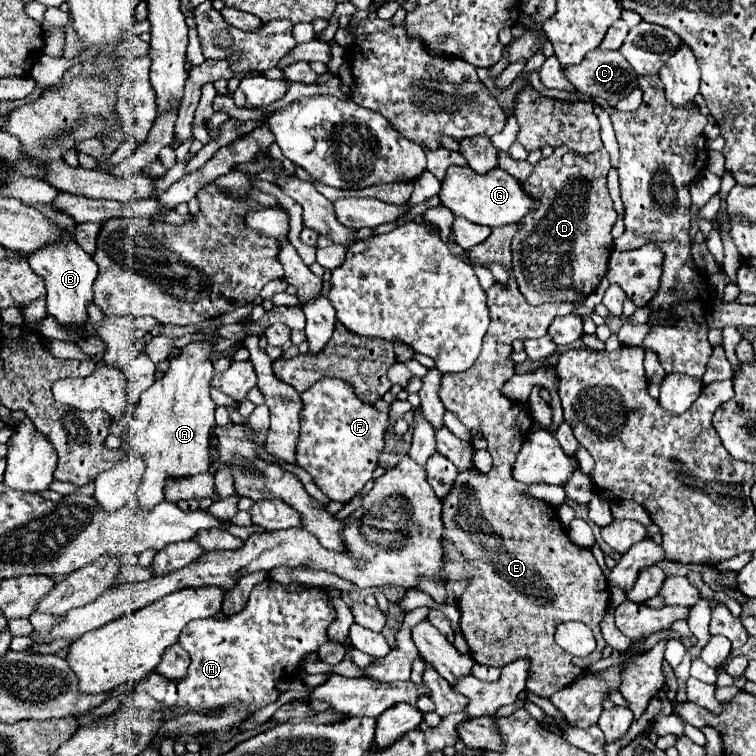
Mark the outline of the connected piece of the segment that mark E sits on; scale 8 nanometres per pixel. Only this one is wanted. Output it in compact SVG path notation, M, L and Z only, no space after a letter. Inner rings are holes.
M509 278L509 288L491 286L491 288L487 290L487 304L489 304L491 324L489 324L489 330L487 330L487 334L485 334L483 350L481 350L477 362L475 362L469 370L465 370L465 372L459 372L459 374L443 374L441 386L439 386L439 400L445 404L445 408L447 408L449 412L453 412L467 428L481 428L481 432L483 432L483 436L485 436L485 440L487 440L487 450L489 450L491 456L493 456L493 468L491 468L489 474L481 474L477 468L467 470L467 472L459 472L457 482L455 482L455 486L453 486L453 492L449 492L449 494L445 496L445 500L443 500L443 522L445 522L445 568L443 568L443 572L445 572L445 580L449 580L449 582L463 580L463 578L469 578L469 580L471 580L469 586L467 586L467 590L463 592L459 604L457 604L459 610L461 610L461 632L463 632L463 636L465 636L465 640L467 640L471 658L473 658L477 664L483 664L483 666L497 666L497 668L503 668L505 664L511 664L511 662L515 662L515 660L519 660L519 658L527 658L527 660L531 662L531 666L529 666L527 688L529 688L531 692L535 692L537 696L547 698L547 696L551 696L553 692L565 688L565 684L573 684L573 680L577 680L577 676L583 676L583 674L587 672L589 666L593 666L595 662L601 660L601 650L605 648L605 640L603 640L603 636L601 636L599 622L601 622L601 616L605 614L605 610L607 610L607 606L609 606L609 586L607 586L607 580L605 580L605 576L603 576L603 572L601 572L597 560L593 558L591 550L583 550L583 548L575 546L575 544L567 538L567 532L565 532L565 528L561 526L561 522L559 522L559 518L557 518L557 510L555 510L551 504L547 504L547 502L541 502L541 500L535 500L535 498L525 496L523 490L527 488L527 484L521 484L521 482L513 480L513 476L511 476L513 460L515 460L517 452L521 450L521 444L523 444L523 440L525 440L525 434L531 430L533 418L531 418L531 412L529 412L529 404L507 400L507 398L501 394L501 388L503 388L503 384L515 374L515 364L507 358L507 356L511 354L511 346L509 346L509 344L511 344L513 340L517 340L517 338L525 340L525 338L545 336L545 332L547 332L547 328L549 328L549 324L553 322L555 316L571 314L571 310L577 308L581 302L577 302L577 304L541 304L541 306L531 306L531 304L527 304L527 300L523 298L523 294L519 292L519 288L517 288L517 284L515 284L515 278ZM567 620L583 622L583 624L587 624L587 626L593 630L595 640L597 640L597 650L595 650L593 654L589 654L589 656L585 656L585 658L575 658L575 656L567 654L561 646L557 646L557 642L553 640L555 628L557 628L561 622L567 622Z

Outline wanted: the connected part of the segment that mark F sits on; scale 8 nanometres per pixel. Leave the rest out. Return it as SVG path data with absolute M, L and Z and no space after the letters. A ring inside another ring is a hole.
M321 378L301 396L301 432L295 448L295 464L313 476L313 482L335 502L351 500L381 464L389 416L361 402L351 384L341 378ZM341 384L341 394L339 394Z

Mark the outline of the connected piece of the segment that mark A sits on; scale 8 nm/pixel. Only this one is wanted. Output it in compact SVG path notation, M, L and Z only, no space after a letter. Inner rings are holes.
M213 340L195 342L183 348L179 358L171 360L169 370L161 380L141 394L141 402L129 424L131 450L145 460L145 474L137 490L139 508L149 512L165 500L165 486L173 478L205 474L209 468L209 436L215 424L215 402L209 396L213 364L209 356Z

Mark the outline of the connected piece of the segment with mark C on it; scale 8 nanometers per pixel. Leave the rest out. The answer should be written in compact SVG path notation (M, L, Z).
M595 48L593 52L589 52L589 56L585 56L585 60L577 66L567 66L565 70L567 80L585 96L591 98L603 98L607 104L615 104L619 100L623 100L625 96L629 96L635 88L637 88L637 74L633 72L633 68L629 66L629 62L617 52L617 50L609 50L603 52L599 48Z

